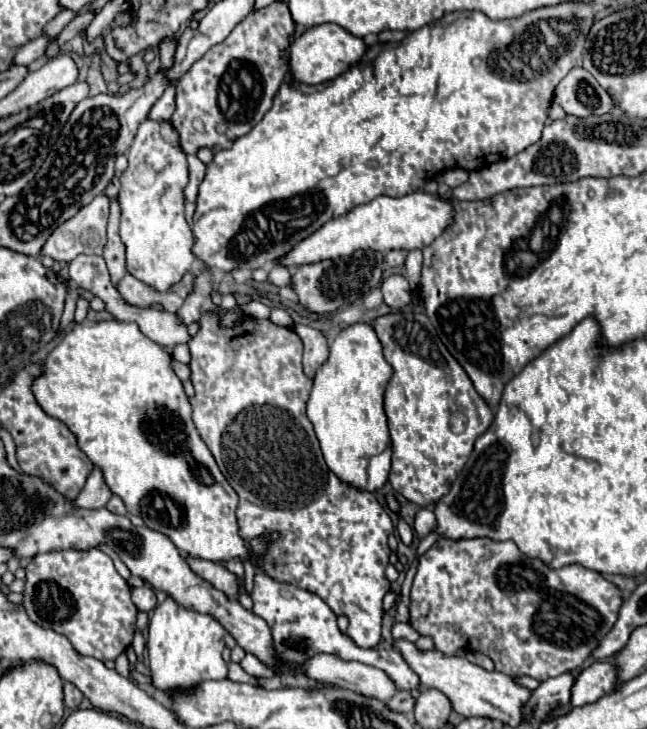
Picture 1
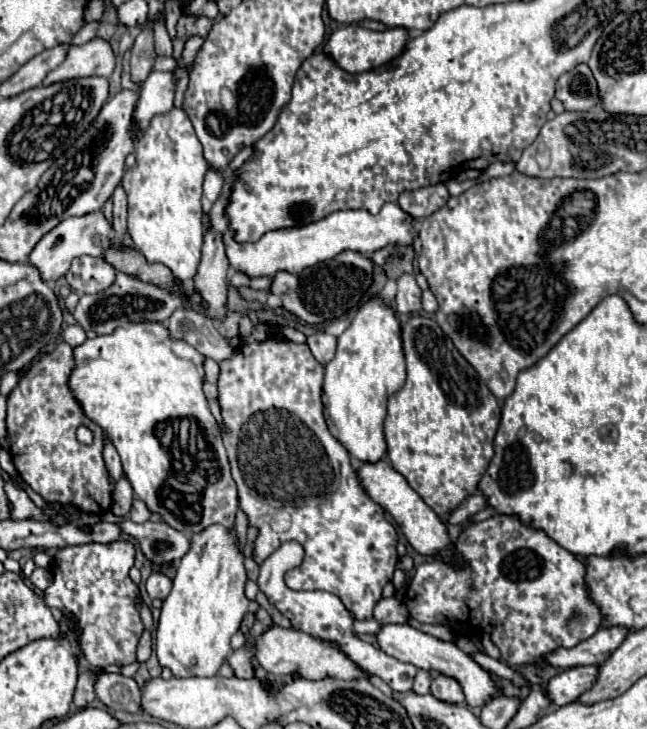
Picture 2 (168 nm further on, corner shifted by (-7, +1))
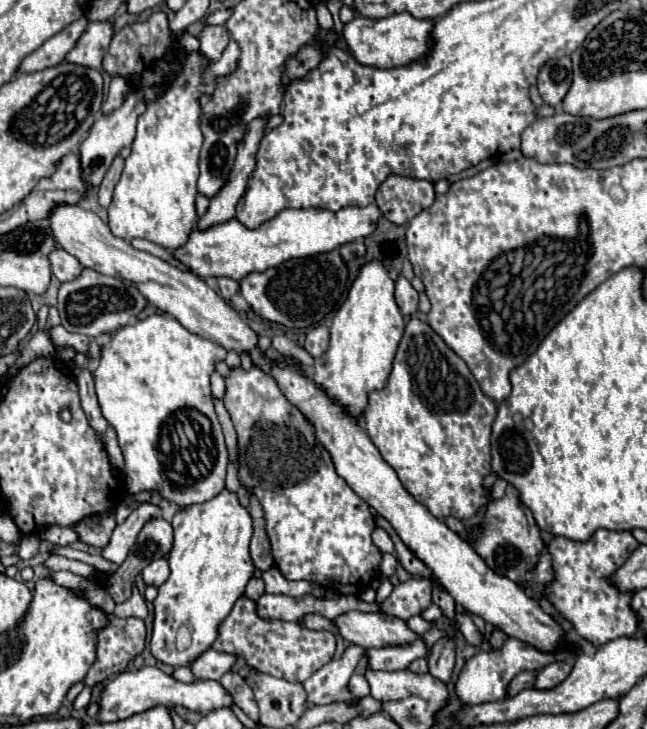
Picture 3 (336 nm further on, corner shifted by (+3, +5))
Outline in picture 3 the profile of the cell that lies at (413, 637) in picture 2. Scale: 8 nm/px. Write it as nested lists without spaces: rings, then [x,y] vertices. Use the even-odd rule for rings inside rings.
[[[348,611],[338,615],[334,619],[334,625],[348,643],[356,643],[364,649],[402,645],[418,639],[418,635],[412,633],[404,621],[380,611],[378,613]]]

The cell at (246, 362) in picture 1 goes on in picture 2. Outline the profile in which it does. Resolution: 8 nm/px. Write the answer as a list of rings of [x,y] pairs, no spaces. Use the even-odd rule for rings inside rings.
[[[268,337],[266,341],[254,345],[254,347],[240,347],[234,357],[230,357],[230,361],[220,361],[218,363],[220,367],[220,373],[218,373],[218,403],[220,403],[220,411],[222,411],[222,423],[224,427],[220,427],[220,435],[222,435],[222,441],[224,441],[224,447],[228,451],[228,461],[230,461],[230,467],[232,467],[232,477],[238,485],[238,491],[244,495],[252,495],[254,499],[260,499],[260,501],[240,501],[240,509],[246,513],[248,517],[248,525],[250,527],[256,527],[258,529],[258,535],[256,535],[256,541],[254,541],[254,549],[252,549],[252,557],[254,561],[260,565],[274,549],[280,547],[280,543],[284,541],[298,541],[302,543],[304,547],[304,561],[300,567],[288,571],[284,575],[286,579],[286,585],[290,589],[296,589],[296,591],[328,591],[328,593],[334,593],[340,597],[340,601],[344,603],[344,607],[356,617],[356,621],[364,621],[364,619],[372,619],[372,611],[376,607],[376,603],[382,599],[382,587],[392,579],[392,573],[396,569],[396,563],[398,563],[398,553],[396,553],[396,543],[398,543],[398,533],[394,529],[394,525],[390,525],[390,521],[386,519],[386,513],[384,509],[372,501],[368,497],[368,493],[364,491],[364,487],[360,485],[360,479],[358,479],[358,473],[354,471],[352,467],[352,459],[348,455],[348,451],[330,435],[326,423],[324,423],[324,415],[322,415],[322,401],[320,401],[320,395],[322,395],[322,379],[324,379],[324,367],[312,357],[310,349],[306,343],[292,343],[288,339],[282,339],[282,337]],[[282,507],[292,507],[290,509],[290,525],[286,529],[278,529],[278,515]]]

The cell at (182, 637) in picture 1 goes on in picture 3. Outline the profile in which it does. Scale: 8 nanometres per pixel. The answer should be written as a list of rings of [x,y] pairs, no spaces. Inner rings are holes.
[[[222,489],[216,497],[212,497],[206,503],[190,505],[188,509],[178,509],[174,519],[174,547],[170,551],[170,577],[164,585],[158,587],[158,597],[154,599],[154,631],[152,631],[152,655],[172,667],[178,665],[190,665],[200,653],[212,647],[214,639],[218,637],[218,625],[226,619],[226,615],[232,611],[232,605],[236,599],[244,593],[246,583],[252,579],[254,573],[254,563],[250,559],[250,537],[252,537],[252,519],[246,507],[240,505],[240,499],[236,493]],[[180,625],[186,625],[190,635],[192,635],[192,645],[184,651],[176,649],[174,637]]]

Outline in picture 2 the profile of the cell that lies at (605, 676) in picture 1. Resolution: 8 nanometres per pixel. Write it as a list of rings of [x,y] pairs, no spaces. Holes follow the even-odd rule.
[[[598,665],[572,667],[552,677],[546,685],[546,693],[554,703],[554,707],[562,707],[574,703],[582,693],[586,693],[586,689],[592,689],[596,679],[598,679]]]

